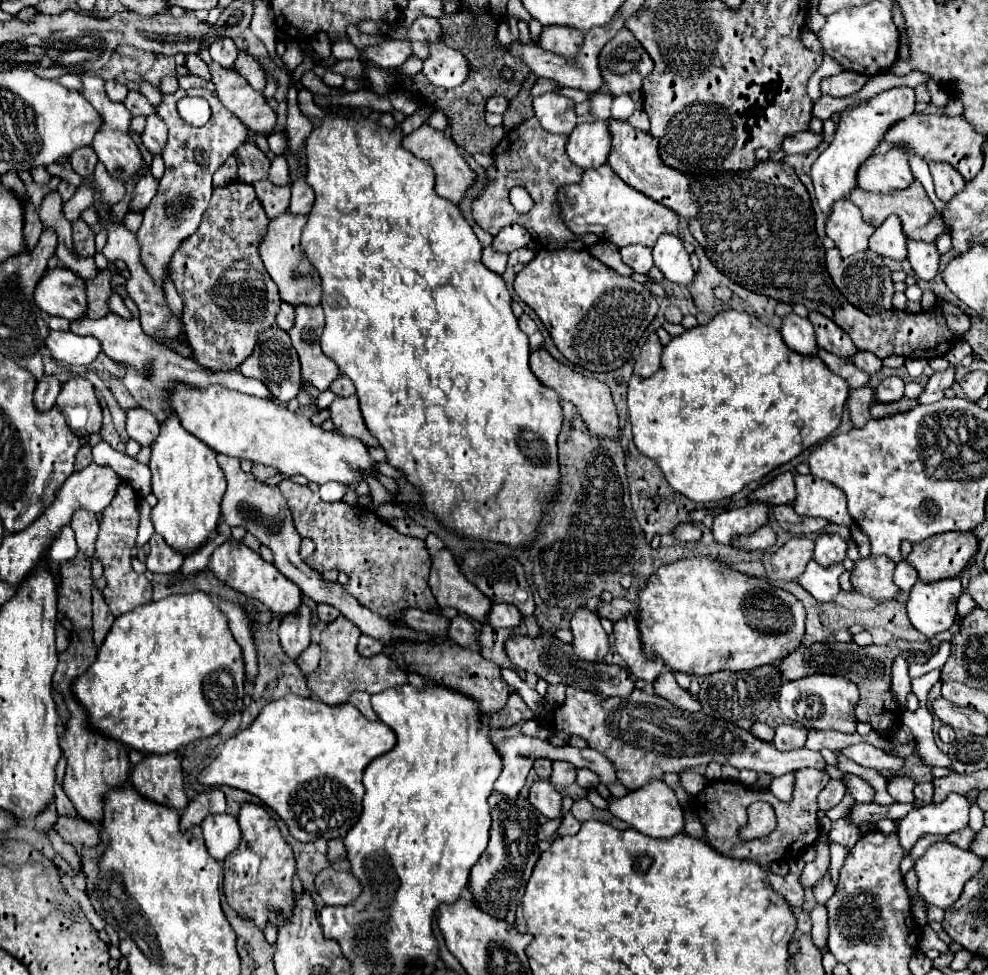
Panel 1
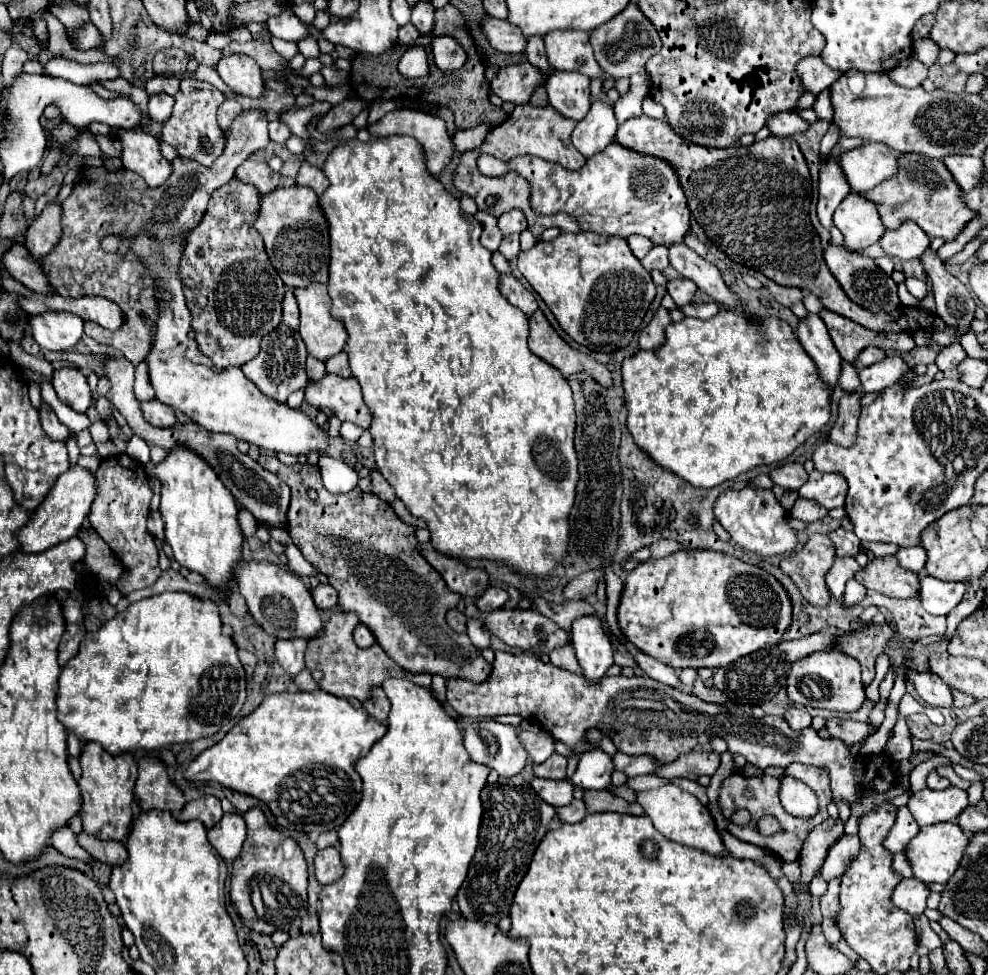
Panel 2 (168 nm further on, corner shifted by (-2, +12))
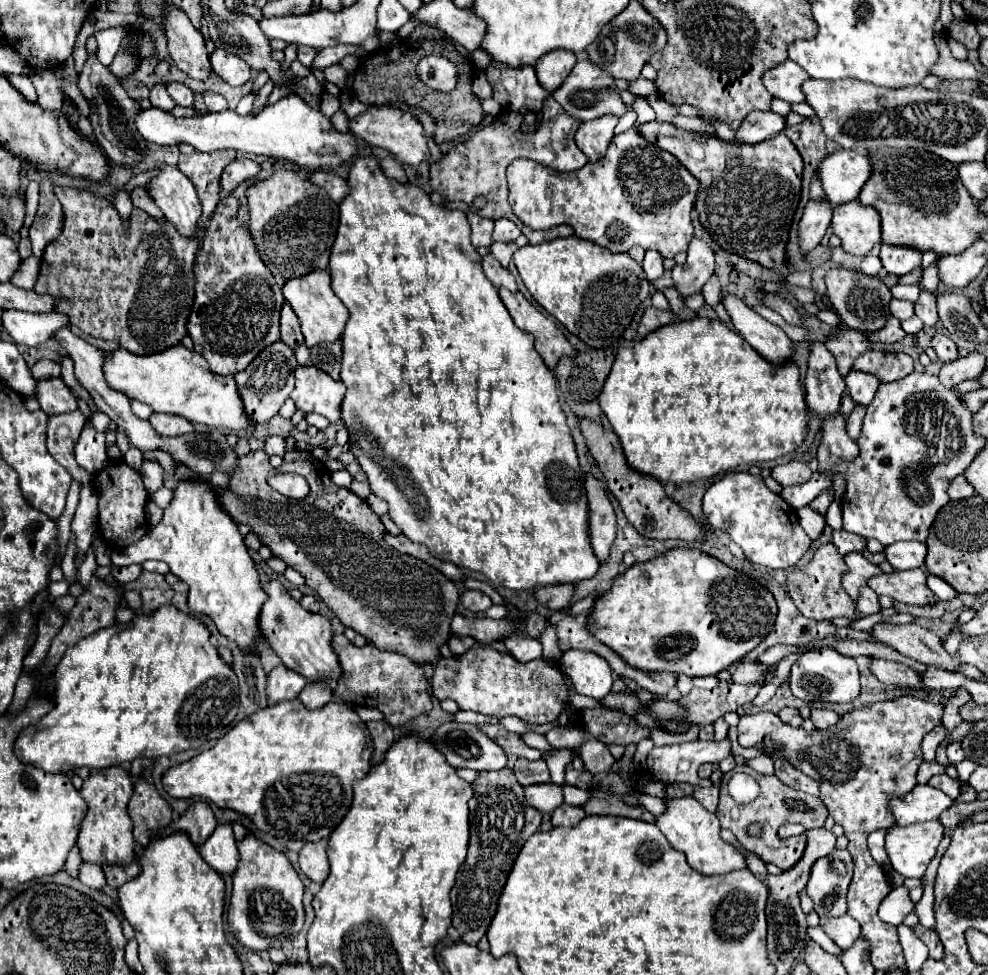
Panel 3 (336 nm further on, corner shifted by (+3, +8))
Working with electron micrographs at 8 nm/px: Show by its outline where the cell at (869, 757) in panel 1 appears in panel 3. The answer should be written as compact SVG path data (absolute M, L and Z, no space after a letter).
M812 708L810 720L814 722L816 728L824 730L824 728L828 728L828 726L832 726L832 724L838 722L838 714L832 712L832 710L828 710L828 708Z

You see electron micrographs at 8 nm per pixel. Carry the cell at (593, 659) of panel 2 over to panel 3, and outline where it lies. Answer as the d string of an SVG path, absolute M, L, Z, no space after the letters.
M568 650L560 660L560 668L570 676L578 694L602 700L612 688L612 670L606 660L594 652Z

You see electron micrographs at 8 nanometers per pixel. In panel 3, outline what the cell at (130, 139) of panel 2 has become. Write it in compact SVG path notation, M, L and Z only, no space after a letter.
M160 166L160 174L152 178L150 182L150 196L156 200L156 206L162 208L164 216L176 226L176 230L188 238L194 238L198 234L198 220L202 216L202 204L198 200L194 184L176 168L176 166Z

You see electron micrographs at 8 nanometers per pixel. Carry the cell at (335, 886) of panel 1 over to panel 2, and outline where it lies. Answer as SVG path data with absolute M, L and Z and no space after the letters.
M325 848L319 850L315 856L315 878L319 880L321 886L333 884L335 880L339 880L343 876L345 868L341 864L341 854L337 848Z

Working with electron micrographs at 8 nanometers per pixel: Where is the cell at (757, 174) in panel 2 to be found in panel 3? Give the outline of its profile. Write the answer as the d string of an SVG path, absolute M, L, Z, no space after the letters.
M648 122L638 126L640 134L650 144L660 144L660 148L672 152L700 182L700 196L696 204L696 214L702 222L702 226L712 234L714 242L732 252L746 256L750 260L760 262L768 270L788 274L788 268L784 264L784 246L788 240L788 228L790 228L790 214L794 214L794 208L800 200L800 178L802 178L802 158L796 152L796 146L788 140L788 136L778 134L770 140L762 140L758 144L738 144L738 142L726 142L708 134L688 132L680 130L668 122Z

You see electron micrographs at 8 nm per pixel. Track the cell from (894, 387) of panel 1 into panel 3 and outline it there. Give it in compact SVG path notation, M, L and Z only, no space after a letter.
M852 370L844 380L846 380L846 388L848 388L852 400L860 406L868 406L880 386L876 376L866 374L866 372L858 372L858 370Z

